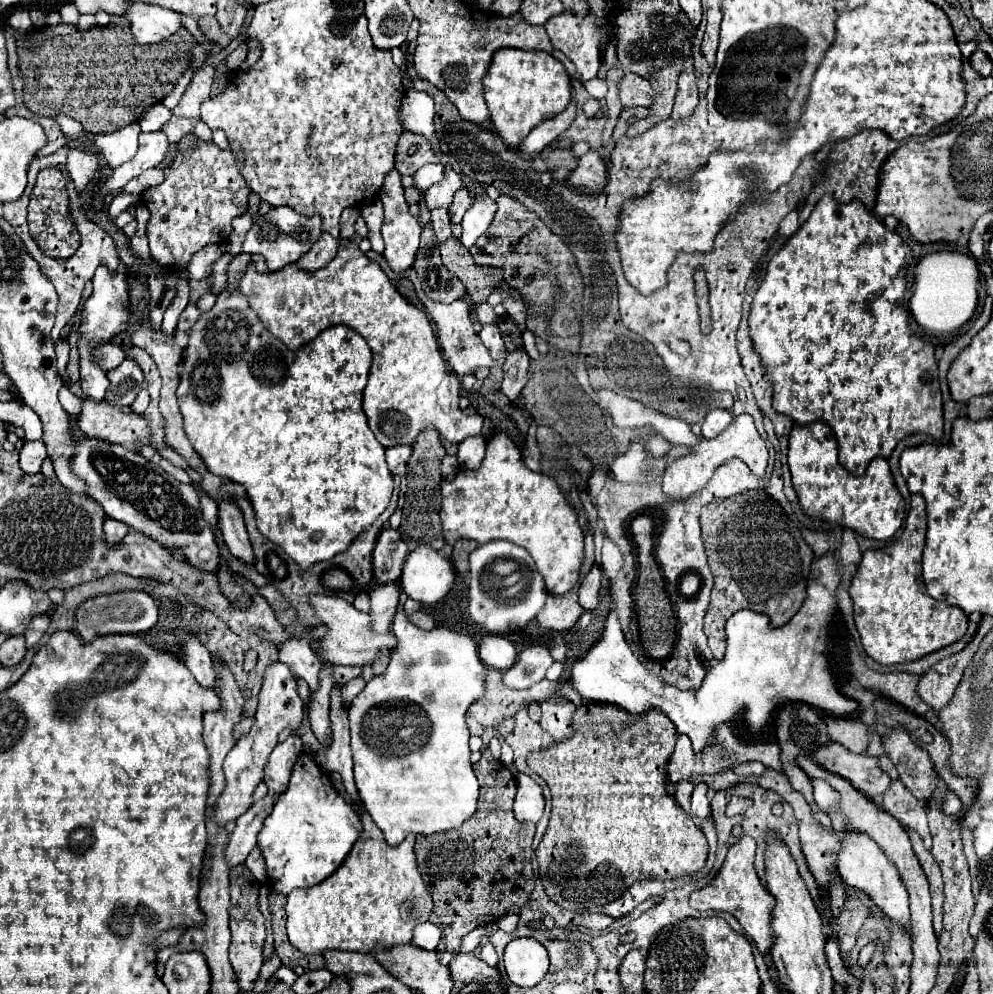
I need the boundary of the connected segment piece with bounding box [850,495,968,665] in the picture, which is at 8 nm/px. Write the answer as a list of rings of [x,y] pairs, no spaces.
[[[912,495],[910,511],[902,533],[884,549],[868,549],[862,555],[858,573],[852,579],[850,595],[854,601],[854,621],[864,651],[882,665],[916,661],[938,651],[960,637],[968,627],[968,615],[944,601],[932,599],[922,585],[922,549],[926,537],[926,501]]]

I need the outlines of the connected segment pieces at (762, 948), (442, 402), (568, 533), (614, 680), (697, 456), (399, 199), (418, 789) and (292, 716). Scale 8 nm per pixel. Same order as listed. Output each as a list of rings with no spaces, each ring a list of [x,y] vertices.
[[[740,837],[740,841],[730,847],[726,861],[722,869],[718,871],[718,875],[714,877],[714,881],[706,885],[704,889],[690,893],[690,907],[702,913],[704,911],[726,911],[734,915],[738,923],[744,927],[744,931],[752,937],[758,951],[766,955],[774,941],[770,919],[772,919],[772,909],[774,909],[776,899],[768,893],[768,889],[762,885],[762,881],[758,879],[754,871],[754,849],[756,849],[756,841],[752,837]]]
[[[352,239],[342,241],[338,247],[338,255],[326,267],[316,271],[302,269],[294,263],[276,273],[258,273],[254,265],[248,265],[238,289],[248,297],[250,307],[256,311],[268,331],[278,337],[288,349],[302,347],[332,325],[346,325],[366,339],[372,349],[374,361],[368,383],[364,387],[364,413],[368,417],[372,433],[384,447],[412,445],[416,435],[424,427],[432,425],[440,431],[444,417],[450,417],[450,413],[458,413],[456,407],[460,401],[460,379],[450,371],[448,363],[444,361],[426,313],[408,303],[390,283],[380,265],[376,261],[370,261]]]
[[[498,433],[488,441],[486,457],[484,457],[480,469],[476,469],[476,471],[460,469],[454,481],[442,483],[440,521],[442,521],[444,541],[448,545],[454,545],[454,541],[458,537],[466,537],[476,543],[504,539],[504,541],[524,547],[534,557],[538,571],[542,573],[542,577],[546,581],[546,589],[552,595],[568,593],[570,589],[574,589],[578,585],[580,567],[584,561],[584,533],[578,525],[578,513],[566,501],[556,479],[550,479],[542,473],[534,473],[522,463],[518,447],[506,437],[506,433]]]
[[[828,551],[820,557],[814,557],[812,575],[810,575],[808,585],[806,585],[806,599],[804,599],[802,607],[798,609],[798,613],[782,627],[774,629],[770,625],[770,617],[766,617],[762,613],[754,613],[754,611],[734,613],[726,623],[726,635],[728,635],[726,655],[716,667],[712,667],[706,673],[706,679],[702,681],[702,685],[698,689],[680,691],[680,689],[664,683],[660,675],[648,671],[646,665],[642,665],[636,659],[636,655],[632,653],[632,649],[628,647],[626,637],[620,629],[616,611],[610,613],[606,627],[604,627],[604,633],[594,643],[594,647],[582,659],[572,663],[570,681],[576,687],[576,691],[580,695],[584,695],[586,699],[620,705],[632,715],[644,715],[652,709],[664,711],[664,715],[674,723],[676,733],[688,735],[692,739],[692,747],[696,753],[712,747],[714,737],[716,737],[716,729],[720,725],[728,725],[732,729],[738,727],[740,731],[752,733],[752,735],[760,733],[762,729],[768,727],[768,723],[772,721],[772,715],[784,703],[802,701],[802,703],[808,703],[808,705],[824,711],[828,717],[856,717],[856,709],[860,709],[860,705],[856,705],[856,701],[852,701],[840,693],[840,689],[838,689],[838,685],[836,685],[836,681],[828,669],[828,657],[826,657],[828,623],[832,621],[832,617],[838,609],[836,589],[840,585],[840,577],[842,577],[842,569],[838,567],[838,563],[834,559],[834,551]]]
[[[748,415],[734,417],[732,423],[728,425],[728,429],[724,429],[724,433],[720,433],[714,439],[702,439],[698,445],[690,447],[690,451],[686,455],[670,461],[668,467],[666,467],[666,473],[664,473],[662,489],[668,497],[684,499],[684,497],[696,493],[698,489],[702,489],[706,485],[706,481],[714,475],[714,471],[722,463],[726,463],[734,457],[742,459],[758,477],[764,475],[766,465],[768,465],[768,449],[766,449],[766,443],[762,441],[760,433],[756,431],[756,425],[754,425],[752,417],[748,417]]]
[[[392,169],[386,175],[380,197],[382,197],[382,203],[384,203],[384,225],[382,225],[382,237],[384,237],[384,243],[386,243],[384,259],[388,261],[392,271],[400,273],[400,271],[410,269],[412,263],[414,263],[414,255],[418,251],[422,227],[420,227],[418,219],[412,217],[410,211],[408,211],[408,203],[404,199],[404,189],[402,189],[402,183],[400,183],[400,173],[396,169]]]
[[[402,611],[396,613],[392,631],[398,637],[398,647],[396,653],[392,653],[390,657],[390,665],[386,669],[386,675],[382,677],[372,677],[372,681],[366,683],[366,687],[352,699],[350,703],[350,735],[352,735],[352,755],[354,755],[354,779],[356,779],[356,789],[358,789],[358,799],[362,803],[362,807],[366,809],[366,813],[372,817],[372,821],[380,827],[380,831],[384,833],[384,839],[390,847],[400,845],[404,841],[404,837],[408,833],[414,835],[432,835],[432,833],[444,833],[450,829],[460,827],[466,819],[470,819],[476,811],[476,803],[478,803],[478,779],[472,771],[472,763],[470,763],[470,749],[468,749],[468,725],[466,725],[466,711],[468,707],[474,703],[476,697],[480,697],[484,693],[484,665],[478,657],[478,645],[472,637],[468,635],[460,635],[454,633],[446,627],[434,627],[432,631],[422,631],[418,629]]]
[[[274,662],[268,666],[264,677],[264,685],[260,691],[260,703],[256,711],[256,723],[252,725],[250,733],[236,741],[232,751],[224,759],[224,773],[226,773],[226,789],[218,797],[214,819],[218,825],[226,825],[230,819],[238,819],[242,813],[246,813],[252,805],[252,795],[260,781],[264,779],[264,767],[268,763],[268,755],[278,743],[278,733],[292,725],[300,727],[304,717],[302,701],[297,691],[296,678],[289,667],[280,662]]]

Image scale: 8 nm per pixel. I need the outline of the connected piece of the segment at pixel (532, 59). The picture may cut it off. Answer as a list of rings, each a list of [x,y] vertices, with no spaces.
[[[498,49],[482,83],[486,87],[490,121],[510,149],[518,147],[536,125],[564,111],[572,97],[572,85],[564,65],[546,51]]]

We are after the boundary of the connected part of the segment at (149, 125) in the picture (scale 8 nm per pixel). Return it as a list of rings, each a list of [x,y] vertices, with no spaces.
[[[156,103],[144,113],[144,117],[140,119],[140,127],[142,131],[160,131],[170,117],[172,117],[172,111],[166,109],[162,103]]]

